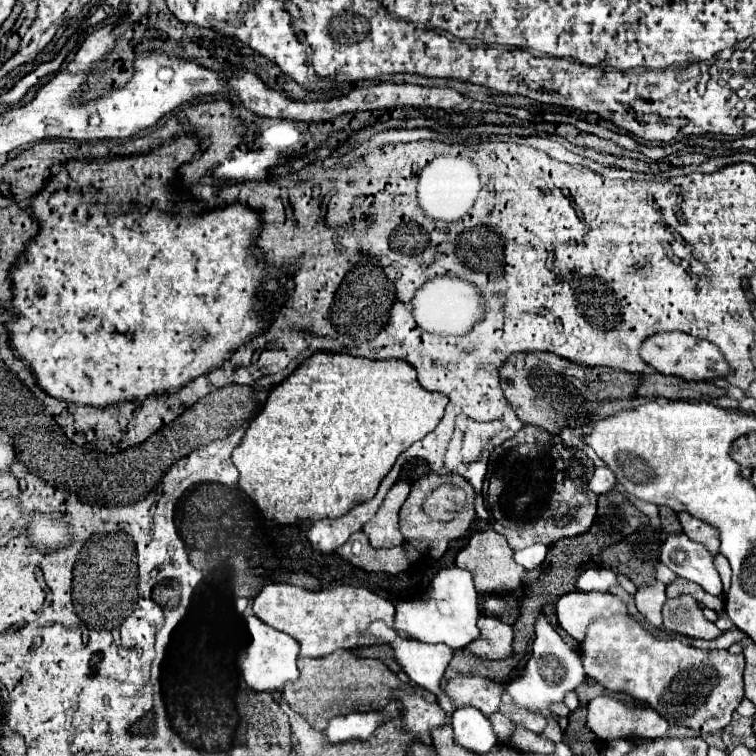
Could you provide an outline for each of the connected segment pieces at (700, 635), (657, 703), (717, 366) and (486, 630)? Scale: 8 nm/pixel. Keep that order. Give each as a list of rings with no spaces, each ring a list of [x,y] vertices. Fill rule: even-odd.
[[[681,595],[665,601],[663,627],[665,631],[681,633],[693,639],[715,639],[721,635],[715,623],[705,619],[699,603],[689,595]]]
[[[613,615],[609,619],[597,619],[595,623],[589,625],[589,631],[587,631],[587,637],[585,641],[581,643],[581,659],[583,659],[583,667],[585,667],[585,673],[587,677],[599,681],[605,689],[609,691],[625,691],[629,693],[631,697],[639,699],[641,703],[653,707],[659,711],[661,717],[665,717],[671,725],[685,725],[685,727],[691,727],[699,733],[717,733],[721,729],[725,729],[729,723],[731,723],[731,715],[733,711],[737,709],[737,705],[741,703],[743,699],[743,667],[745,667],[745,659],[743,655],[731,655],[729,651],[703,651],[703,649],[695,649],[695,647],[687,647],[683,645],[681,641],[677,639],[655,639],[649,631],[645,631],[631,615]]]
[[[665,331],[647,337],[639,349],[639,355],[647,365],[655,367],[659,373],[677,375],[687,381],[711,381],[729,373],[729,365],[723,361],[721,351],[713,343],[705,339],[693,339],[693,335],[687,335],[683,331]]]
[[[481,615],[479,621],[479,631],[481,635],[477,641],[471,641],[467,649],[481,659],[501,659],[511,655],[511,643],[513,643],[513,629],[489,615]]]

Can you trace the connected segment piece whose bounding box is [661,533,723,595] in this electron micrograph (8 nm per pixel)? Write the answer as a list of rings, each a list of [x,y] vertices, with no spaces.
[[[685,533],[667,537],[661,549],[661,561],[675,575],[695,581],[711,595],[721,595],[723,587],[721,577],[713,565],[713,555],[705,549],[705,545],[691,541]]]

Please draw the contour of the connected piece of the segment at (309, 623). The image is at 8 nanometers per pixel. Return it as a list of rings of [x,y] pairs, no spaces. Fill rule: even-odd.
[[[271,583],[253,601],[253,613],[273,629],[285,631],[301,645],[303,657],[325,657],[337,649],[357,649],[379,643],[369,631],[369,623],[381,619],[393,629],[395,607],[391,601],[363,589],[341,585],[327,591],[307,591],[287,583]]]

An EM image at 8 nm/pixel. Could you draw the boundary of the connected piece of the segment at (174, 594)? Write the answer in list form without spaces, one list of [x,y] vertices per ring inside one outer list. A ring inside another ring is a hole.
[[[165,579],[161,583],[157,583],[157,587],[153,589],[153,601],[159,607],[171,607],[171,603],[179,603],[181,601],[181,589],[187,589],[189,583],[181,583],[175,579]]]

